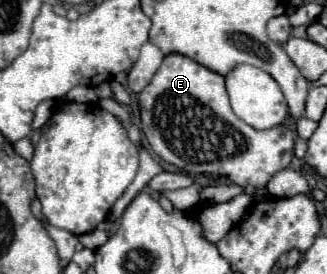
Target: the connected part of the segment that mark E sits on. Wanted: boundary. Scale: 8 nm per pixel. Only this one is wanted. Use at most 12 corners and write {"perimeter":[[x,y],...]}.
{"perimeter":[[165,56],[139,94],[161,160],[249,196],[293,158],[295,134],[255,130],[225,78]]}

